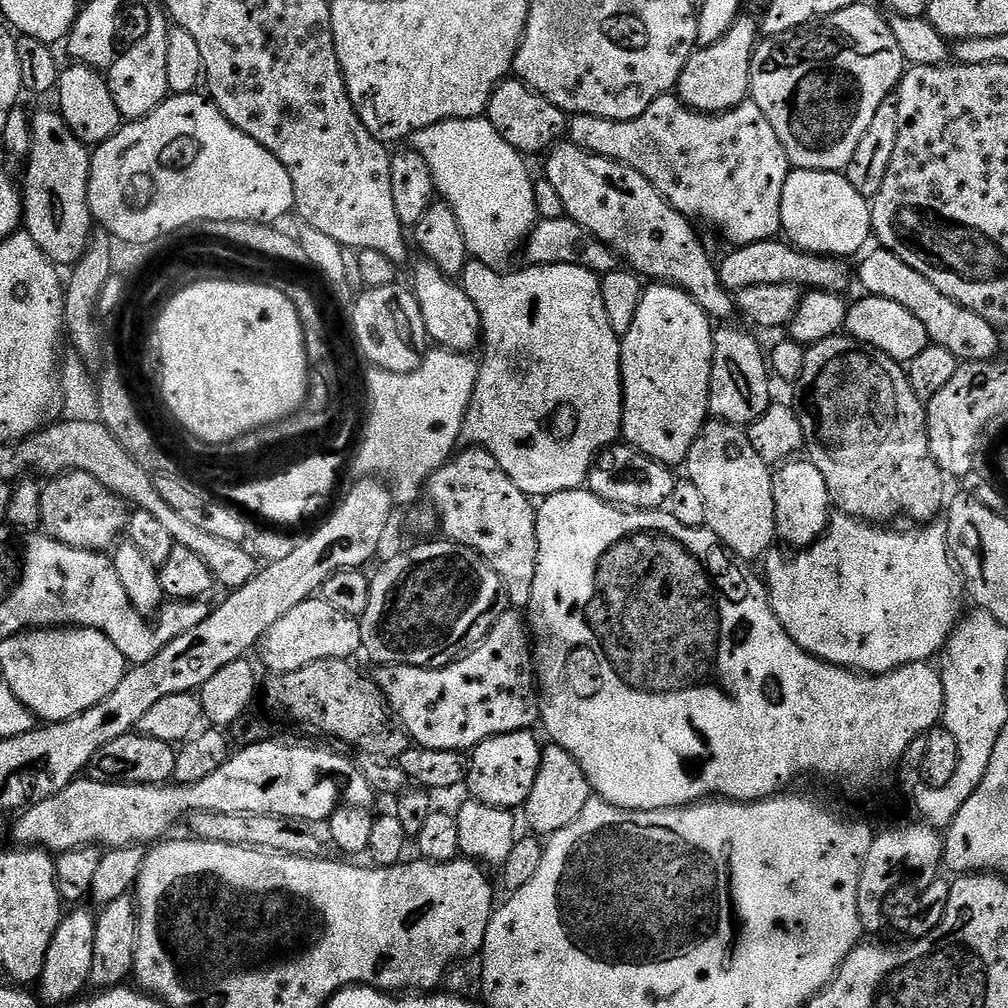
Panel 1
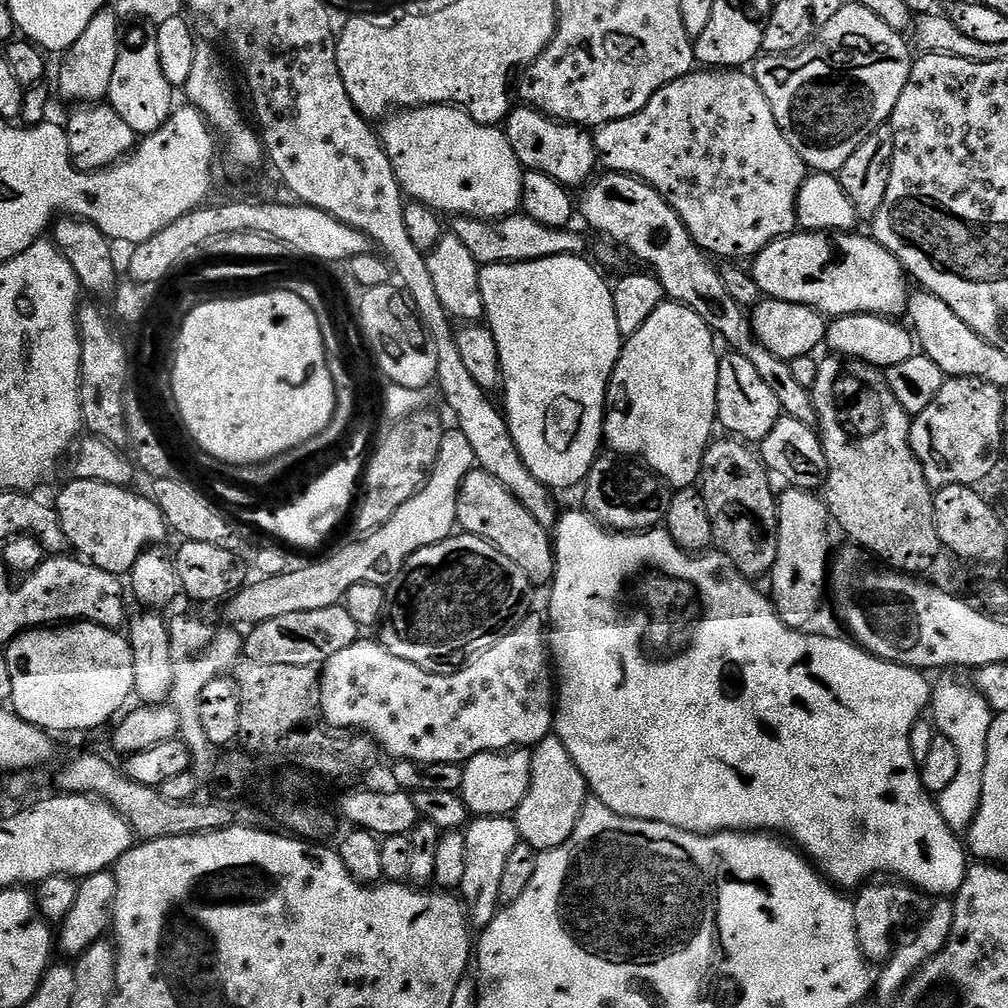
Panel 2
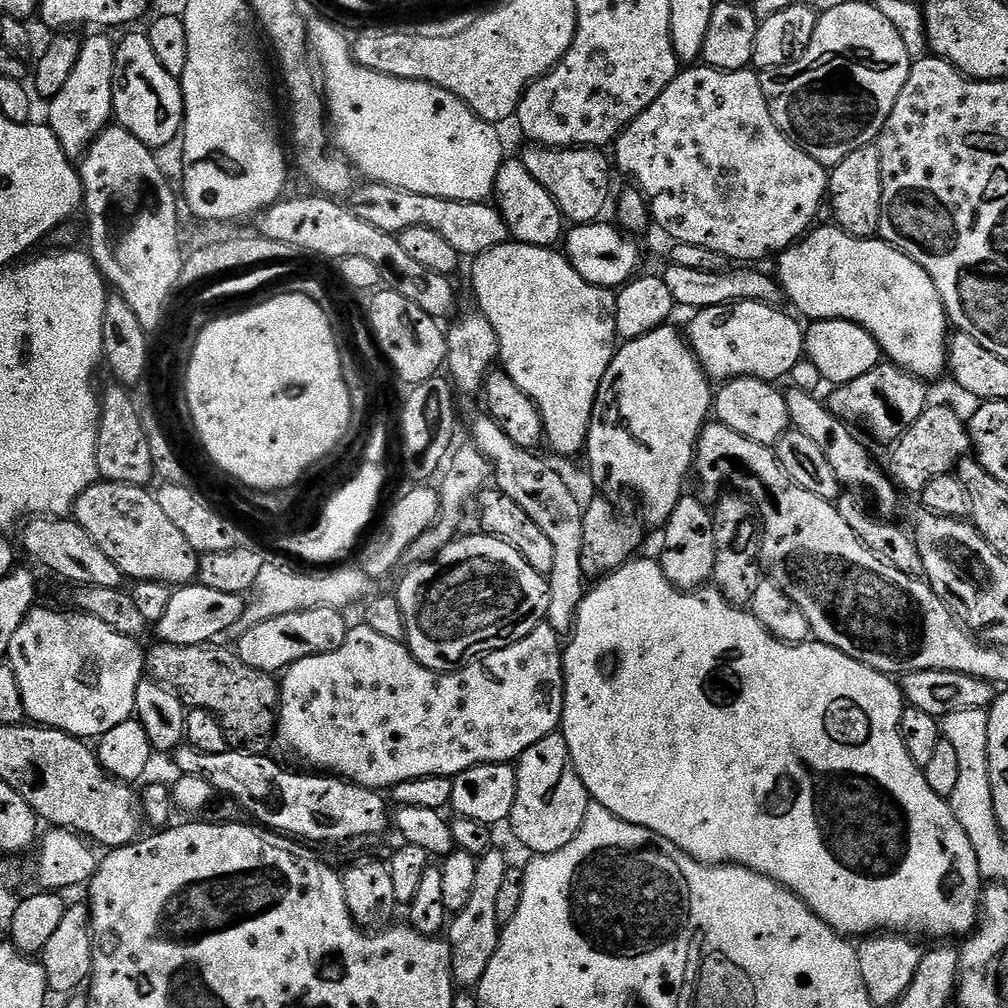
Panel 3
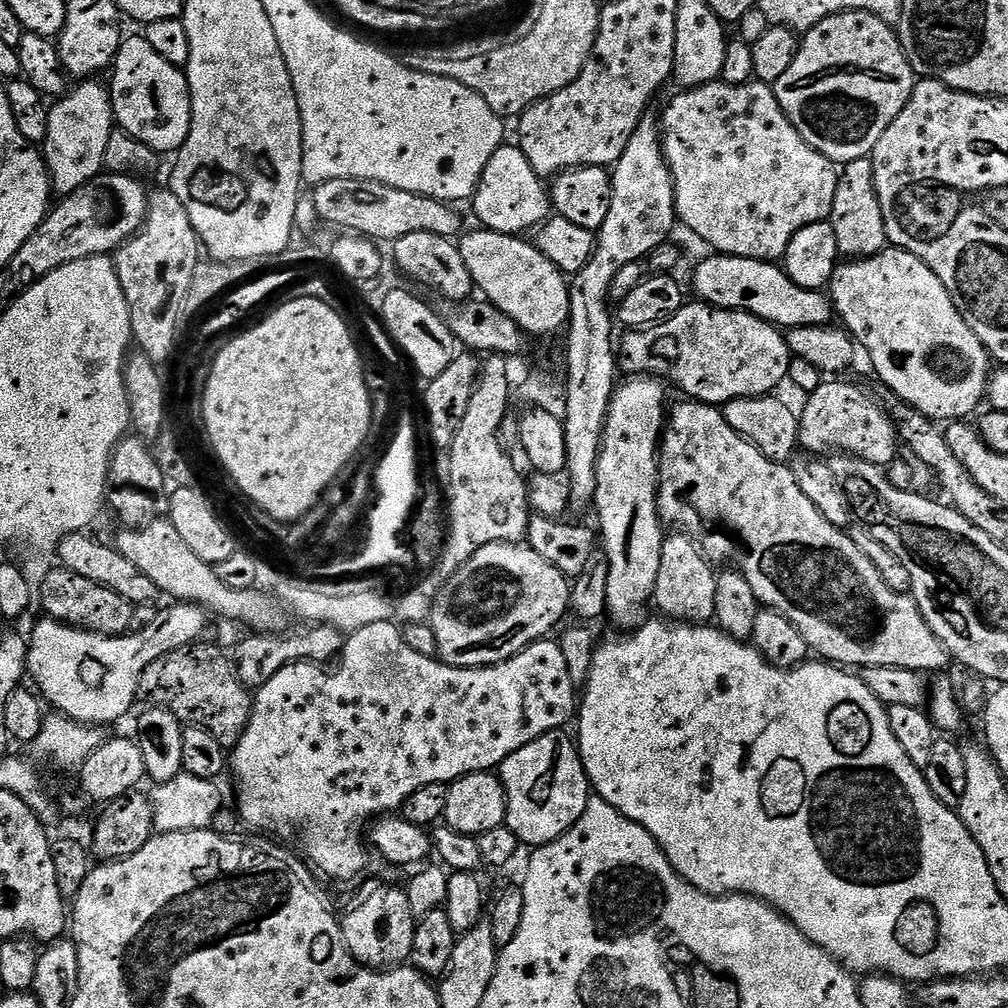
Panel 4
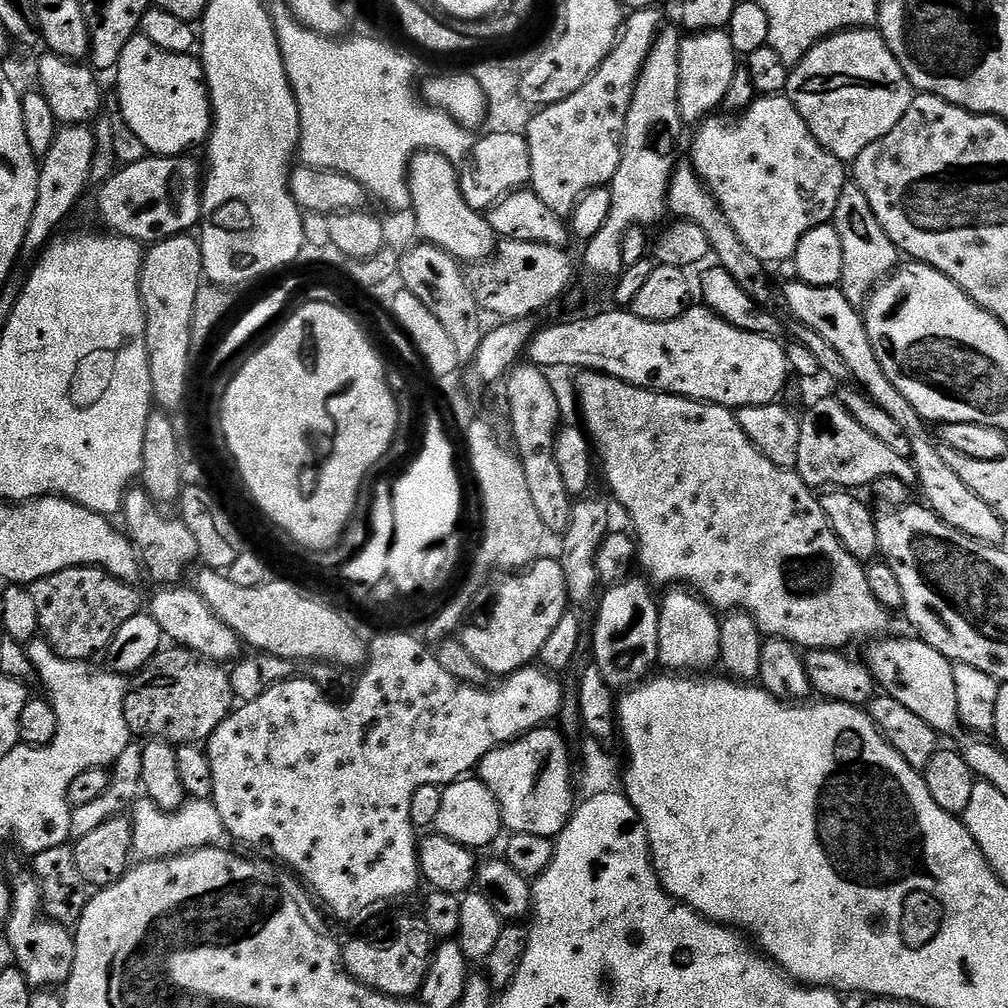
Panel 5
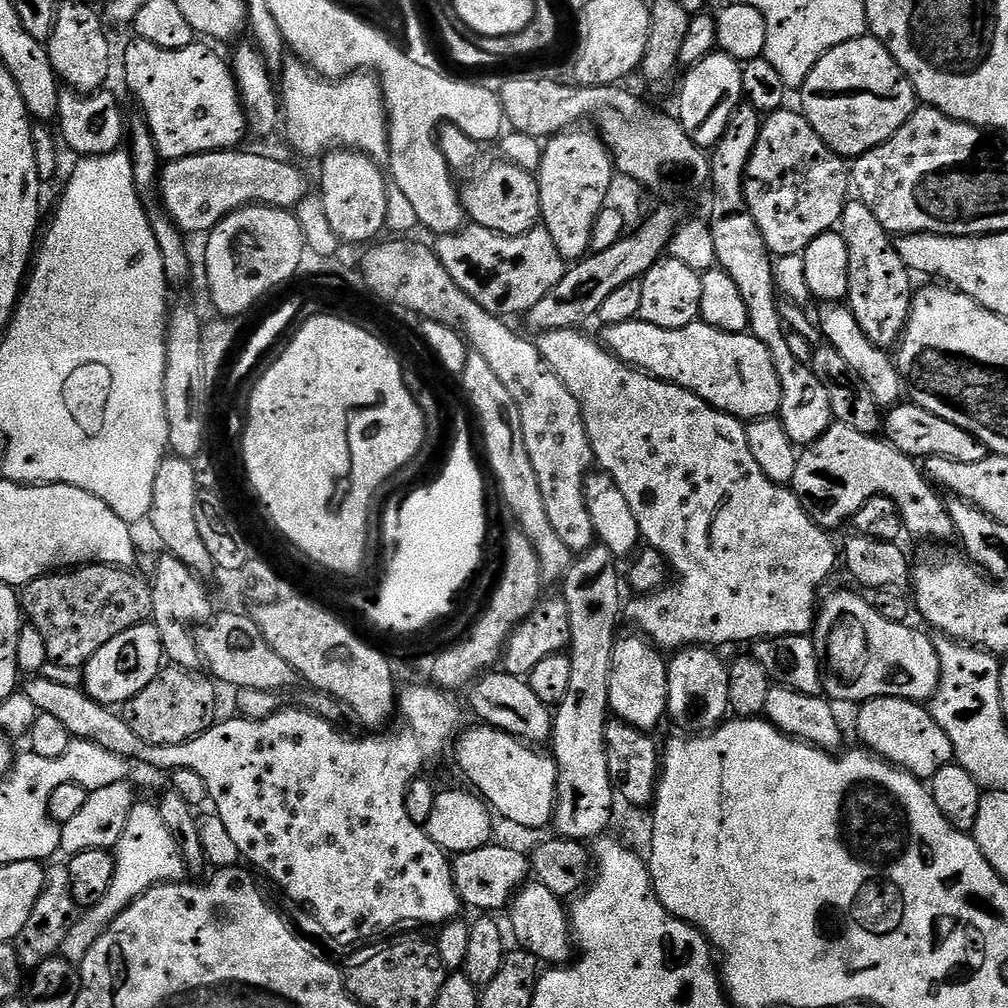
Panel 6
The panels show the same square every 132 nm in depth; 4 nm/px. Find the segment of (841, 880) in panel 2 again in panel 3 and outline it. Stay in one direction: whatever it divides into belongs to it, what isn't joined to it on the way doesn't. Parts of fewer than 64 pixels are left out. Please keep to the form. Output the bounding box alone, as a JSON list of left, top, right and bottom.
[559,558,982,938]

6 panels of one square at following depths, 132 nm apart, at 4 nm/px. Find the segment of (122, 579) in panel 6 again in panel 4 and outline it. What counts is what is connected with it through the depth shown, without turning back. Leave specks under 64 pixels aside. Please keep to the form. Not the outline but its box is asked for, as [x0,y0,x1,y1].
[38,566,133,636]

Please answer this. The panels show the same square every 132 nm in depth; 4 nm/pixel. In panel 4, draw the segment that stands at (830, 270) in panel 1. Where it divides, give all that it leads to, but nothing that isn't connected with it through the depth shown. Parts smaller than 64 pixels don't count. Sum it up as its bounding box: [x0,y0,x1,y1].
[830,246,990,422]

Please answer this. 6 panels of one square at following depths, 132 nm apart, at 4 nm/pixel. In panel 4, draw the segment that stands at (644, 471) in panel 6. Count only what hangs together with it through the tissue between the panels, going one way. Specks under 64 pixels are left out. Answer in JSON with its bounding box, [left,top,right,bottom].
[656,402,950,674]

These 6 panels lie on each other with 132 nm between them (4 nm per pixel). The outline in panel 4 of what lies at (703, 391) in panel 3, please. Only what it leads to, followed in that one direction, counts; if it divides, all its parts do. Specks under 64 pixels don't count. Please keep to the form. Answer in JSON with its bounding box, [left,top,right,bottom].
[594,376,666,630]

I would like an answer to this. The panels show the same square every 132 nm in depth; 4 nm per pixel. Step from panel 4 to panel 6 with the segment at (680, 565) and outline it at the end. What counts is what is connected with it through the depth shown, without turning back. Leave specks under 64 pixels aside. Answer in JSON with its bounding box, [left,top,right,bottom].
[667,646,730,734]

